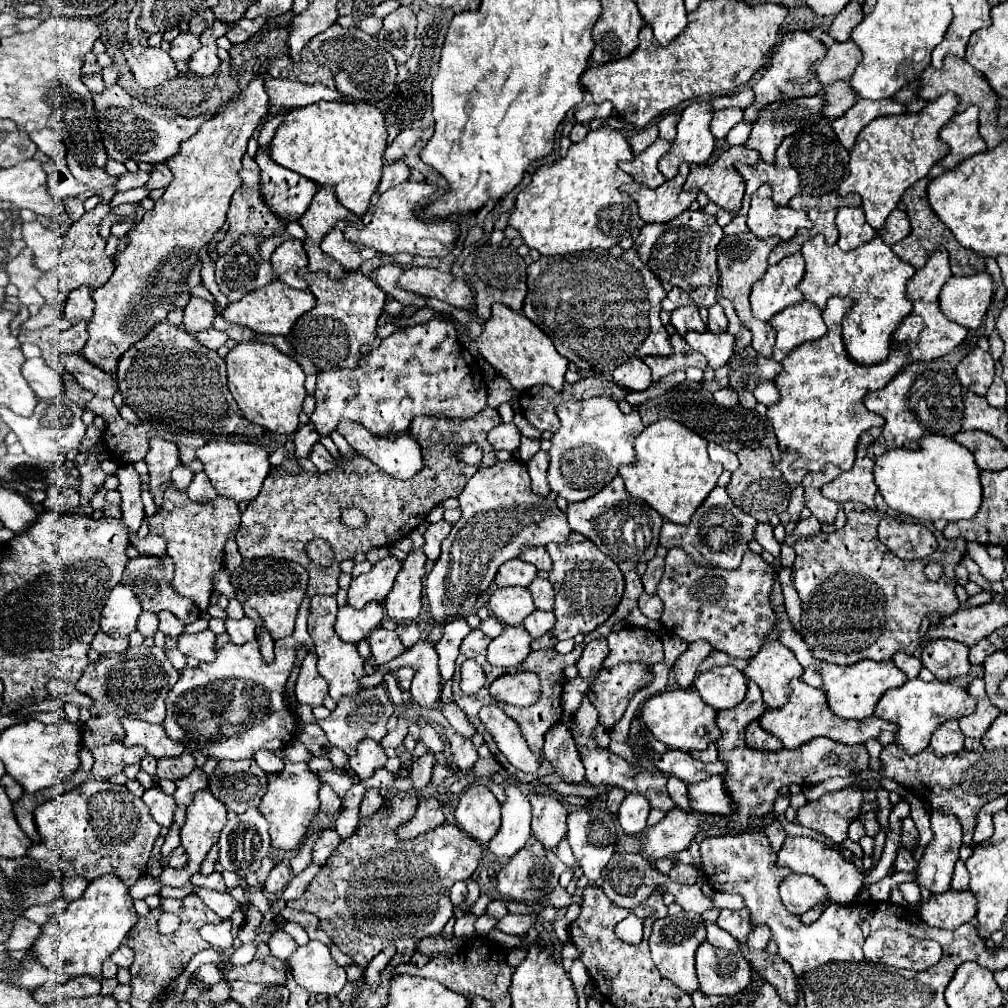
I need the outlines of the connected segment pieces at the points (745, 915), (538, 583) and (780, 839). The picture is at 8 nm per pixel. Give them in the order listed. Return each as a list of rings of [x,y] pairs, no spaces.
[[[743,908],[743,910],[739,910],[739,912],[735,912],[735,910],[721,910],[717,924],[719,924],[723,930],[727,930],[733,938],[737,938],[739,942],[747,940],[749,932],[753,930],[753,924],[749,922],[749,912],[747,912],[747,908]]]
[[[535,578],[529,584],[529,592],[533,596],[533,602],[535,602],[535,608],[537,610],[553,610],[555,594],[553,594],[553,588],[551,588],[551,582],[549,580]]]
[[[775,820],[771,826],[765,828],[765,834],[767,834],[769,842],[771,842],[773,852],[779,852],[779,848],[783,846],[783,842],[785,842],[785,838],[787,838],[787,834],[785,834],[785,830],[783,830],[783,824],[781,824],[779,820]]]

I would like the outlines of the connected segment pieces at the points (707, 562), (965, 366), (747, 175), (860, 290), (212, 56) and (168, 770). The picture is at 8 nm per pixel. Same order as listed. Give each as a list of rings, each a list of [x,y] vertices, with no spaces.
[[[715,488],[711,494],[705,498],[705,502],[697,508],[693,514],[691,522],[687,526],[665,522],[661,528],[661,540],[659,544],[665,548],[683,548],[693,562],[701,566],[711,566],[711,568],[739,568],[743,552],[747,550],[747,542],[753,540],[753,526],[755,518],[739,510],[725,488]]]
[[[973,348],[955,368],[961,384],[975,392],[977,396],[985,396],[995,376],[995,362],[989,352],[981,348]]]
[[[813,124],[811,128],[801,128],[799,132],[787,136],[779,150],[775,164],[767,164],[759,160],[755,166],[747,164],[735,164],[739,174],[745,180],[745,198],[743,198],[743,208],[737,214],[747,214],[749,212],[749,202],[751,194],[761,186],[769,184],[773,188],[773,202],[779,206],[787,206],[787,202],[797,196],[797,194],[811,194],[811,196],[823,196],[833,190],[847,178],[847,164],[849,164],[849,152],[839,144],[831,124]]]
[[[819,234],[801,246],[805,258],[805,276],[799,282],[799,290],[805,300],[817,304],[821,310],[831,296],[851,298],[853,306],[843,318],[843,344],[849,358],[861,366],[873,366],[887,360],[891,352],[891,334],[911,314],[913,304],[905,296],[907,280],[915,274],[915,268],[903,262],[883,240],[871,240],[855,250],[843,252],[839,246],[829,246]]]
[[[215,22],[209,30],[201,34],[201,48],[195,52],[195,56],[189,60],[189,70],[195,76],[211,76],[219,68],[219,58],[217,58],[217,44],[215,40],[223,36],[229,30],[227,24]]]
[[[183,752],[177,758],[159,758],[157,760],[157,776],[159,780],[181,780],[195,768],[195,758],[191,752]]]

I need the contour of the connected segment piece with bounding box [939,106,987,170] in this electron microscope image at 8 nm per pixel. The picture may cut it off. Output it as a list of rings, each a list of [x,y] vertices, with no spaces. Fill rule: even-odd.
[[[969,106],[965,112],[957,114],[951,124],[947,124],[941,130],[941,140],[945,144],[949,144],[951,152],[947,154],[947,158],[943,158],[939,164],[947,170],[955,168],[957,164],[961,164],[963,160],[985,152],[987,146],[983,142],[983,138],[979,136],[979,108],[977,106]]]

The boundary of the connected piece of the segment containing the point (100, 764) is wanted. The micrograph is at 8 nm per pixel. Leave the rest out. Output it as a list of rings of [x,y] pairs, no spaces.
[[[127,648],[121,654],[101,656],[99,662],[89,664],[75,684],[79,692],[85,692],[93,698],[93,706],[89,708],[91,716],[81,726],[81,740],[93,752],[93,776],[109,778],[117,772],[123,772],[125,766],[141,762],[147,754],[143,748],[127,748],[123,744],[123,726],[121,718],[133,712],[159,712],[165,716],[165,698],[173,684],[179,680],[179,672],[171,666],[165,656],[165,648]]]

